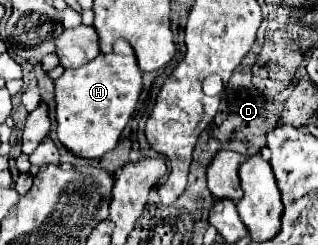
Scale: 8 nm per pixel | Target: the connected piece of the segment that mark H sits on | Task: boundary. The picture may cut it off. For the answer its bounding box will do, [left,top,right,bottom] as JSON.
[55,41,141,159]

